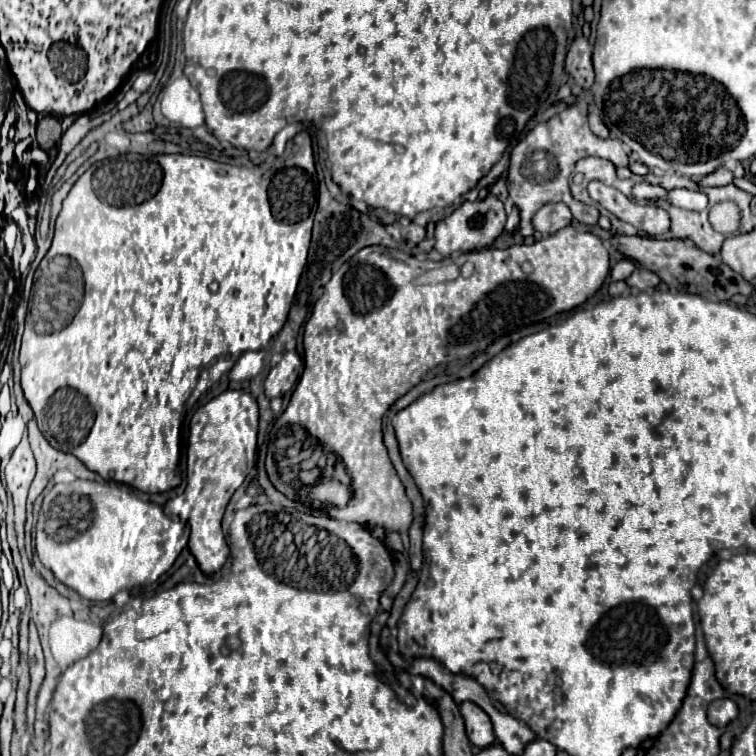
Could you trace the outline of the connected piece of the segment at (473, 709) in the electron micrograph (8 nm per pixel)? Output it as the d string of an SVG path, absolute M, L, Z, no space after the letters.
M463 702L459 706L459 710L465 720L465 728L467 728L467 736L469 736L471 744L475 744L477 748L491 746L495 742L491 718L473 702Z

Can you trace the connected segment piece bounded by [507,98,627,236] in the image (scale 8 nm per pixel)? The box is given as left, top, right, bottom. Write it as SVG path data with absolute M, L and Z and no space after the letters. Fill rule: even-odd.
M583 98L571 100L571 104L565 110L551 116L547 122L539 122L517 146L513 146L507 184L509 184L509 196L513 198L515 206L521 210L521 224L519 224L521 236L533 236L535 228L531 224L531 218L547 202L565 202L575 220L587 226L597 224L599 210L595 206L587 206L573 200L569 192L569 174L573 172L577 160L587 156L599 156L611 160L615 166L627 166L627 154L619 140L613 138L603 140L589 130L587 102Z

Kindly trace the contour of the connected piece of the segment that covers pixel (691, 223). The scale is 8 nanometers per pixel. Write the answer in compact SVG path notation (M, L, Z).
M649 200L649 204L657 204L659 208L669 212L671 218L671 228L665 232L665 238L681 238L681 240L691 240L695 242L697 248L709 254L717 254L721 250L721 244L725 240L723 234L711 230L711 224L707 220L709 208L701 212L685 210L685 208L675 208L665 200Z

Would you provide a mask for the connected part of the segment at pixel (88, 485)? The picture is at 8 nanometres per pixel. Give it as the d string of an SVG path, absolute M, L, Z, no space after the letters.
M75 480L71 484L55 484L43 498L35 530L35 550L43 566L49 568L59 582L87 600L105 602L119 590L156 582L173 566L177 556L187 546L189 535L187 525L166 515L161 506L139 500L127 490L125 484Z

